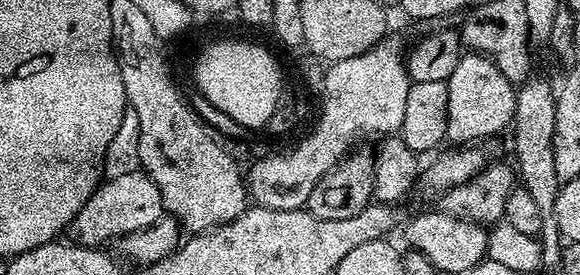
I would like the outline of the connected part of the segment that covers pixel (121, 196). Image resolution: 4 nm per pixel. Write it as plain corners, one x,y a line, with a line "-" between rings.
136,170
121,174
121,178
104,179
93,195
81,206
75,219
69,225
74,239
87,248
107,246
107,243
118,241
120,236
131,235
137,231
153,227
165,216
161,192
146,172

